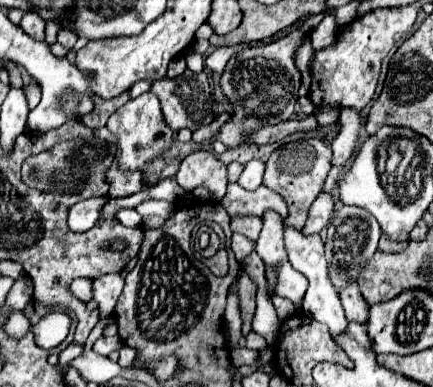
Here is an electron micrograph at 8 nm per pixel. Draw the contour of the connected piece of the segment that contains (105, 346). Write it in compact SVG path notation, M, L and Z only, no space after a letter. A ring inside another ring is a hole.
M102 336L102 338L98 338L98 340L94 342L92 350L98 352L98 354L102 354L102 356L108 356L112 350L120 350L120 346L122 346L122 340L120 340L118 336L112 336L112 338Z

